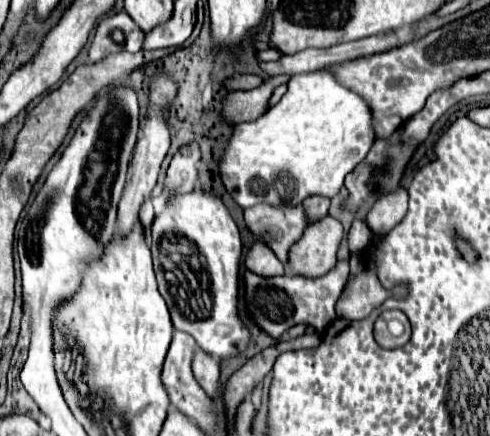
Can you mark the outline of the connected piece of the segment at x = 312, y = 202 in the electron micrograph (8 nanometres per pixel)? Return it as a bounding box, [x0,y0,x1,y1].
[303,197,329,219]

